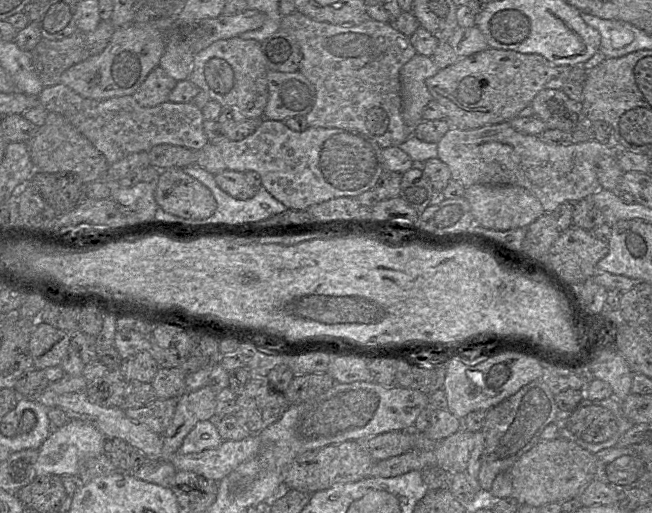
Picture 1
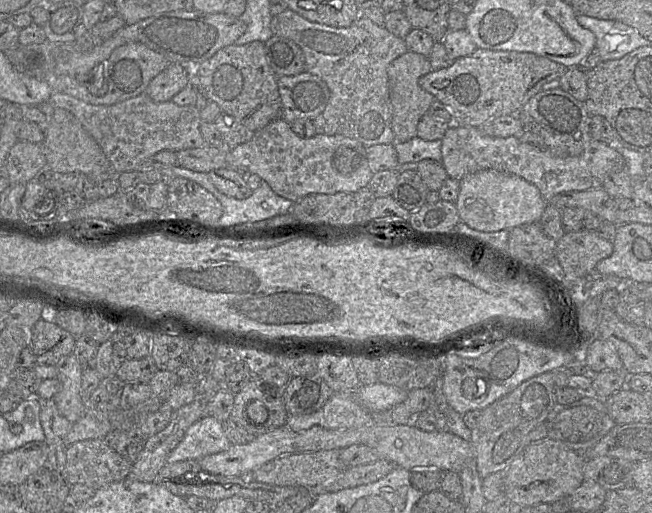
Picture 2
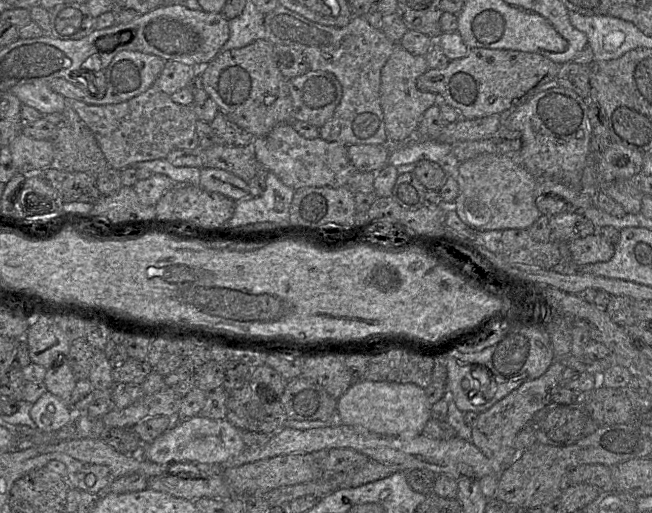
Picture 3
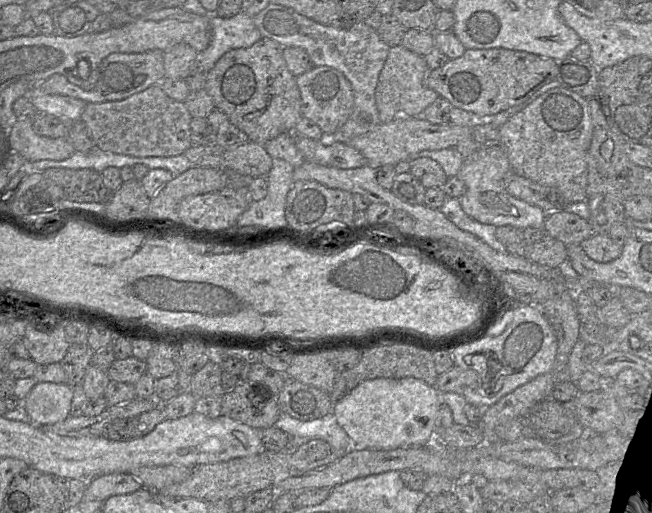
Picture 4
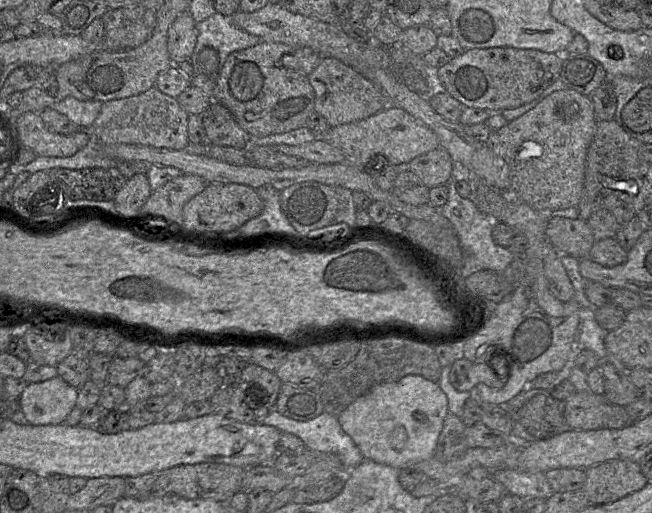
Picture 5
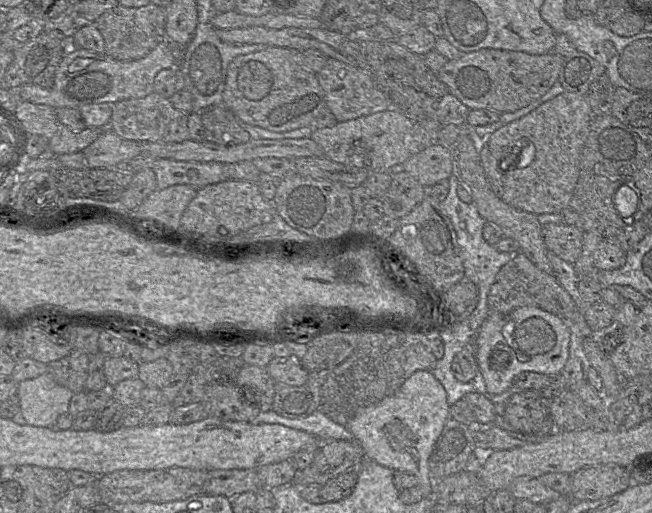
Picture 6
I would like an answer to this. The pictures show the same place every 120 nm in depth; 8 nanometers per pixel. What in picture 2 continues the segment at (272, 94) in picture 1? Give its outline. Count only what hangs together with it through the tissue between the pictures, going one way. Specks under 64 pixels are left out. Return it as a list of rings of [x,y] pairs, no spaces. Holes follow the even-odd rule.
[[[307,71],[295,76],[280,76],[277,78],[277,86],[282,103],[281,118],[288,123],[299,119],[314,120],[323,112],[330,97],[326,83]]]

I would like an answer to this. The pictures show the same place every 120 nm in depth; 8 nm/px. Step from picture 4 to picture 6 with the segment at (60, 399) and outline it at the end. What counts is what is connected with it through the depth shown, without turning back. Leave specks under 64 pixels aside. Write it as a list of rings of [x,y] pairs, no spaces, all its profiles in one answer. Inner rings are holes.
[[[46,372],[35,378],[18,382],[16,394],[20,400],[20,412],[28,425],[54,427],[57,419],[68,413],[74,392],[57,383],[51,374]]]

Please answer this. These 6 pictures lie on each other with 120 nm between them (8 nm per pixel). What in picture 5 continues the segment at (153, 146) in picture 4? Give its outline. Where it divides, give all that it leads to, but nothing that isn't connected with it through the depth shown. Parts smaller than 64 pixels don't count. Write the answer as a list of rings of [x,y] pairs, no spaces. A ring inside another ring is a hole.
[[[154,86],[139,95],[103,102],[101,111],[90,129],[81,130],[89,131],[93,139],[102,145],[135,144],[182,150],[189,143],[187,131],[188,116],[189,114],[179,105],[176,98],[163,94]]]

